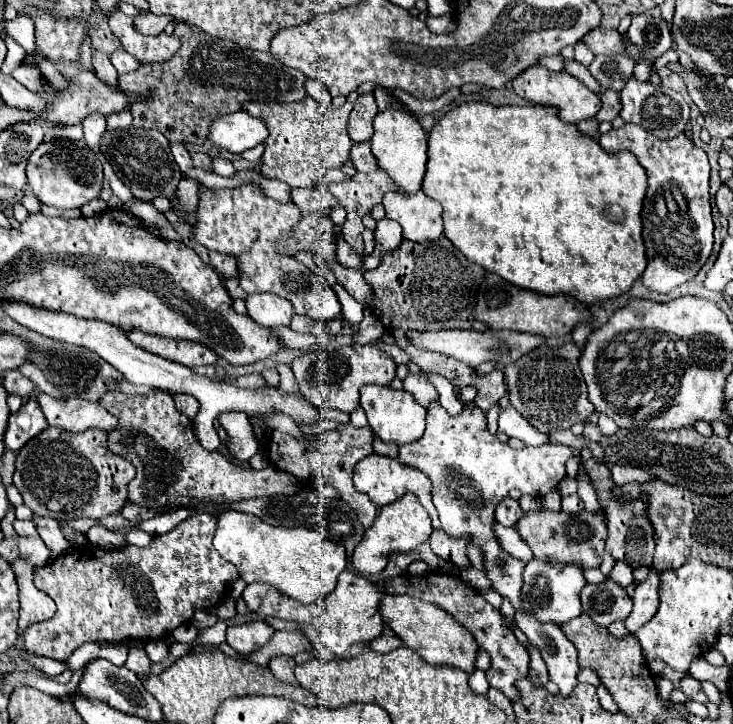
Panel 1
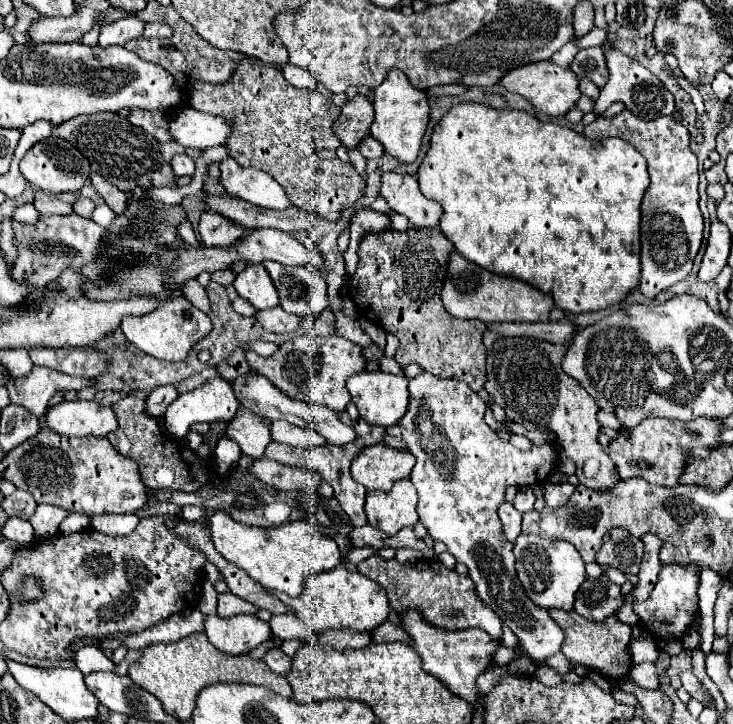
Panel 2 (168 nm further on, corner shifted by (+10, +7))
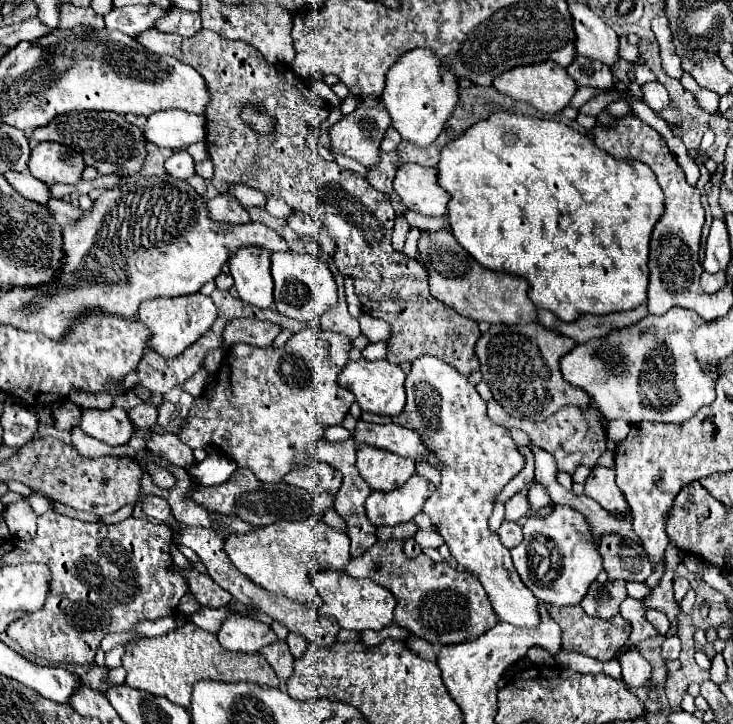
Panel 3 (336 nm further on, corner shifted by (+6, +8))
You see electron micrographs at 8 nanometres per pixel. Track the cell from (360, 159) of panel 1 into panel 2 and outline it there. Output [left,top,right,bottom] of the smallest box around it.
[359,135,385,159]

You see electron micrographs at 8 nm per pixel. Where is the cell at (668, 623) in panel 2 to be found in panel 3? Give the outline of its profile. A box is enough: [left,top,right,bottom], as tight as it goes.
[673,578,691,602]

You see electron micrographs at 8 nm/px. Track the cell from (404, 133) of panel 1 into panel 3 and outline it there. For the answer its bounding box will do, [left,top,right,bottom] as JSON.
[381,48,457,148]

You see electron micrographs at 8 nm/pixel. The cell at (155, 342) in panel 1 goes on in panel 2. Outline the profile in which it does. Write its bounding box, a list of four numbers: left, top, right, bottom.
[121,297,211,361]

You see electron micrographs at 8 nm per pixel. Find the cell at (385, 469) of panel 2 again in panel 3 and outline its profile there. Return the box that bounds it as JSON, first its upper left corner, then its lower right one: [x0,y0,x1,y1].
[357,446,415,492]

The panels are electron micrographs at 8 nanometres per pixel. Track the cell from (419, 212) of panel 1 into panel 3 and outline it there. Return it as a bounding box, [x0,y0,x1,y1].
[393,164,449,218]

